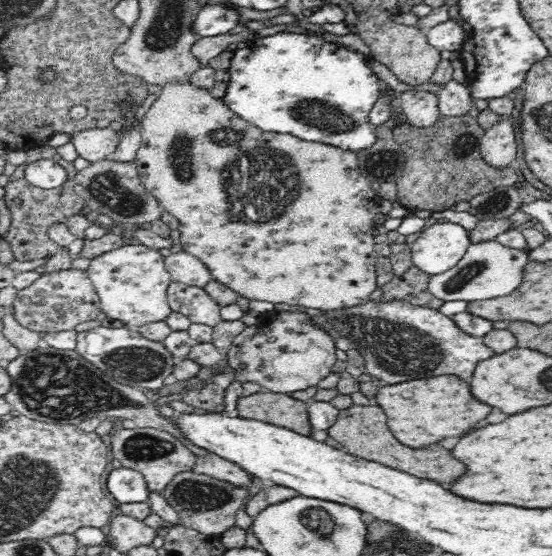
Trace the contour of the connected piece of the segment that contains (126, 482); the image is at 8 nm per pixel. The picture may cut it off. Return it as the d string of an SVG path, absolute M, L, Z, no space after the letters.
M121 466L108 474L107 489L120 503L141 503L148 501L149 491L141 473Z

